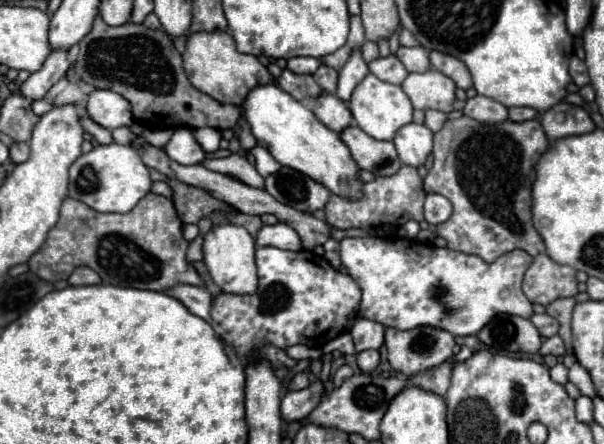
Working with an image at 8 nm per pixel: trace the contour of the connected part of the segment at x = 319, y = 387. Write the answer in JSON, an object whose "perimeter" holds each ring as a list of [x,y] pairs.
{"perimeter":[[[320,380],[312,382],[308,388],[304,390],[296,390],[296,392],[288,392],[284,398],[282,398],[282,406],[280,406],[280,412],[282,412],[282,418],[286,422],[294,422],[294,420],[302,420],[306,418],[320,402],[324,394],[324,384]]]}

